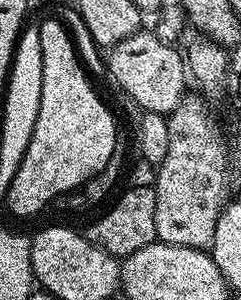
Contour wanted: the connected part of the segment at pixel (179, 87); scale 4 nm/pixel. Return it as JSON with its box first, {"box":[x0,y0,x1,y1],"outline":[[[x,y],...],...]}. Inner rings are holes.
{"box":[108,30,187,116],"outline":[[[152,30],[134,32],[113,45],[108,55],[110,77],[141,106],[142,112],[168,116],[186,98],[187,68],[182,52],[174,44],[161,41]]]}

